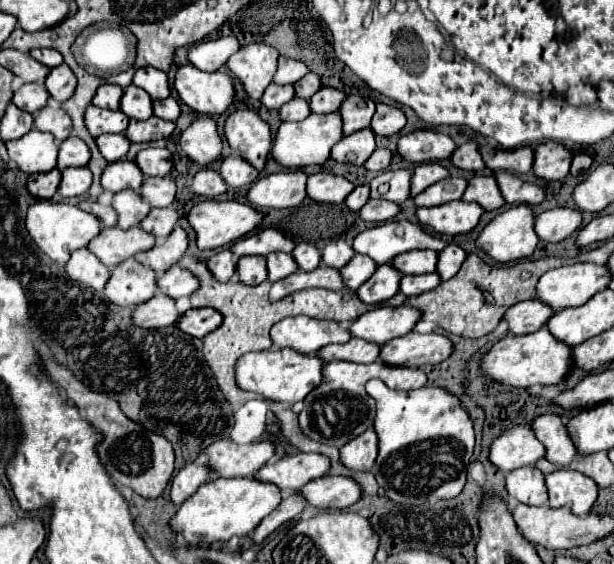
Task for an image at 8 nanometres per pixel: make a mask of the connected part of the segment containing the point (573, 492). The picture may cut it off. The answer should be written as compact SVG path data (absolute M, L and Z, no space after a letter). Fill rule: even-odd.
M560 469L546 475L546 489L548 489L548 507L570 507L574 515L588 515L592 503L598 497L598 485L578 473Z

